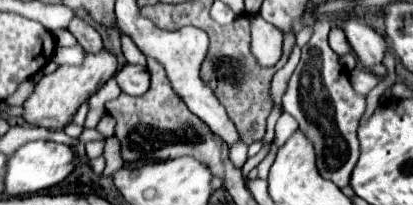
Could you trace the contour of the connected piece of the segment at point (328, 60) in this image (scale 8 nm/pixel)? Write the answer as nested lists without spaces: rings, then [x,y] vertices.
[[[321,18],[315,22],[315,32],[311,40],[303,46],[301,62],[297,64],[289,88],[283,96],[283,110],[289,112],[303,134],[315,144],[317,168],[323,178],[335,182],[339,188],[349,186],[353,164],[359,158],[357,126],[365,112],[367,100],[359,96],[351,84],[349,76],[337,60],[337,54],[327,44],[327,34],[331,30],[331,18]]]

